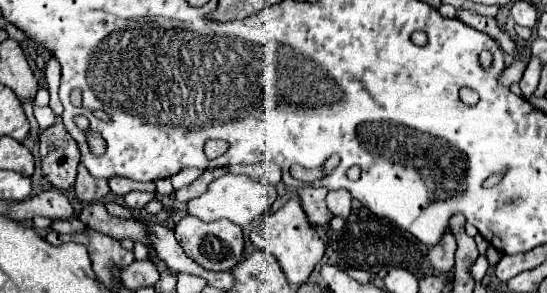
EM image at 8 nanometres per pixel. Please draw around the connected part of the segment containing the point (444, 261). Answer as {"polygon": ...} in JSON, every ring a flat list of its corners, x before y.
{"polygon":[[450,231,442,235,438,245,428,249,428,259,436,273,450,273,454,269,454,253,456,253,456,239]]}

